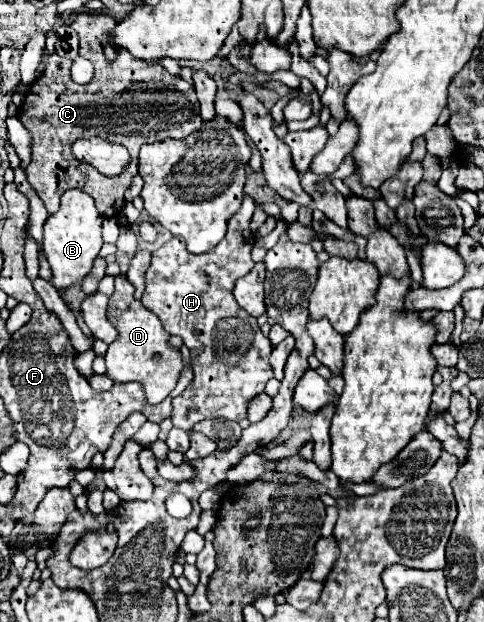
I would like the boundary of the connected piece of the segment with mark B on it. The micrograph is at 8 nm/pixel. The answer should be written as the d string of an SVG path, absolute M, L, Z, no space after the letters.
M80 189L66 191L62 195L60 209L50 215L44 223L44 253L52 269L50 283L64 291L72 287L74 283L80 283L92 269L94 259L98 257L98 251L102 247L102 217L96 211L92 197Z

